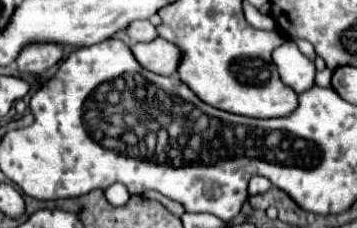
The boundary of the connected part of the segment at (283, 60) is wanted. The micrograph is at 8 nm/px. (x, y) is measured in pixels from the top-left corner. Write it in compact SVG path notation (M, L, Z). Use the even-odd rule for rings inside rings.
M287 40L273 50L273 62L281 80L297 94L309 90L315 84L315 64L299 52L293 40Z

